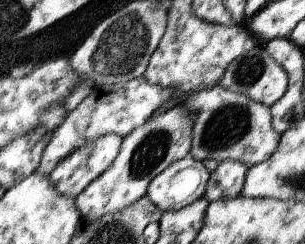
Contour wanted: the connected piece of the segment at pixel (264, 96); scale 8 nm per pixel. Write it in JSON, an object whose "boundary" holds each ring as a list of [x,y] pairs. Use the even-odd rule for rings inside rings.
{"boundary":[[[258,44],[255,48],[251,48],[249,52],[245,52],[245,54],[241,54],[241,56],[235,58],[235,60],[225,68],[223,78],[221,78],[219,85],[221,88],[229,90],[229,92],[245,94],[247,98],[251,98],[254,102],[271,108],[287,91],[288,76],[287,72],[269,56],[263,45]]]}

